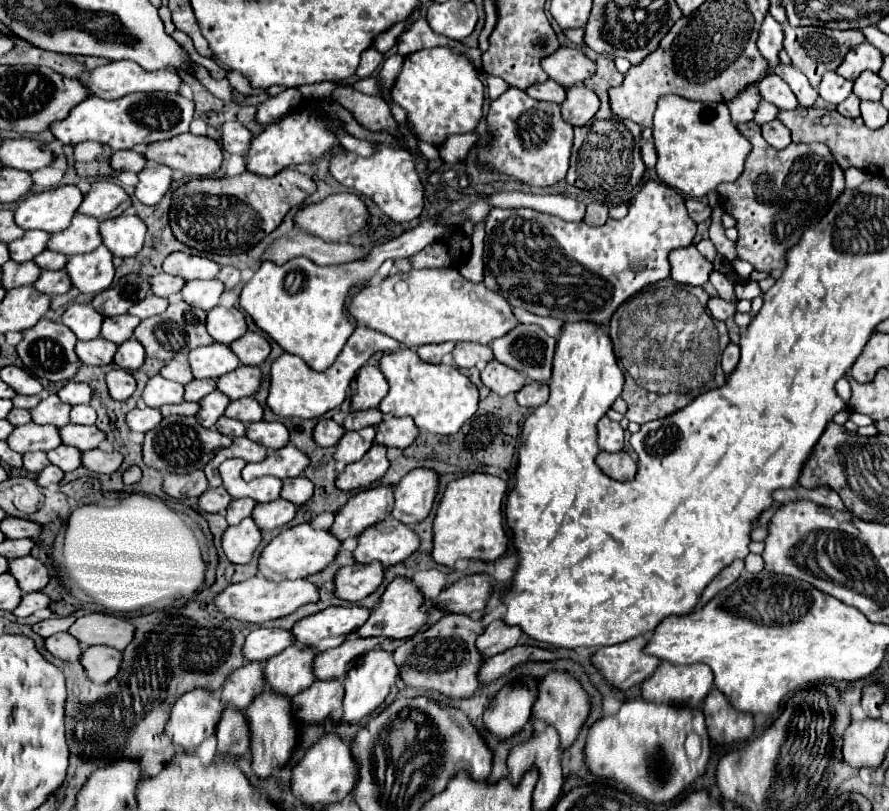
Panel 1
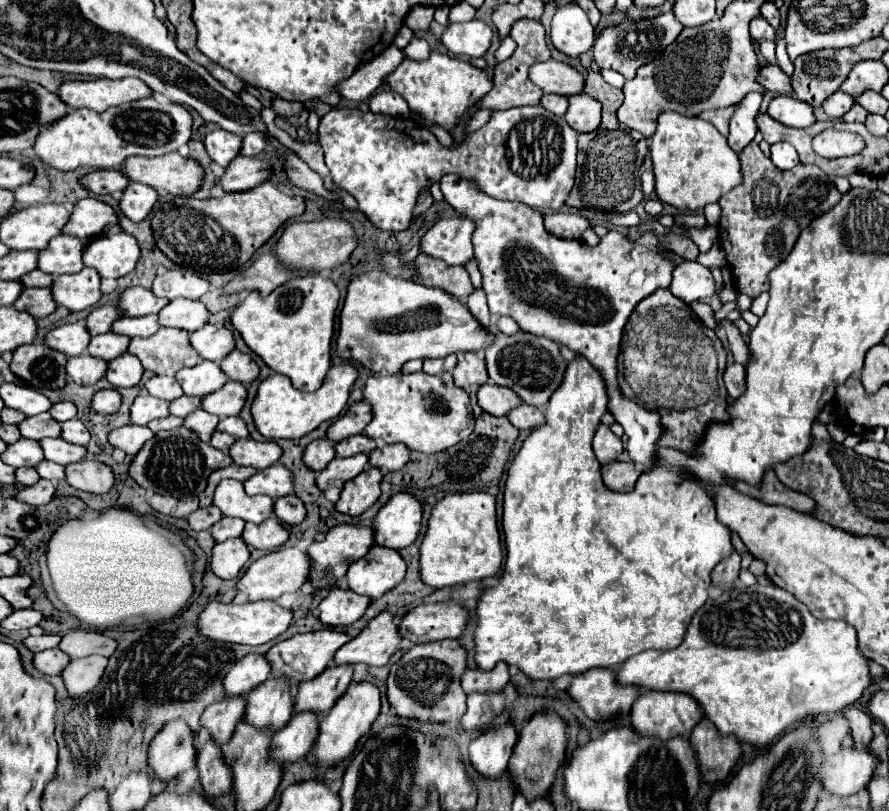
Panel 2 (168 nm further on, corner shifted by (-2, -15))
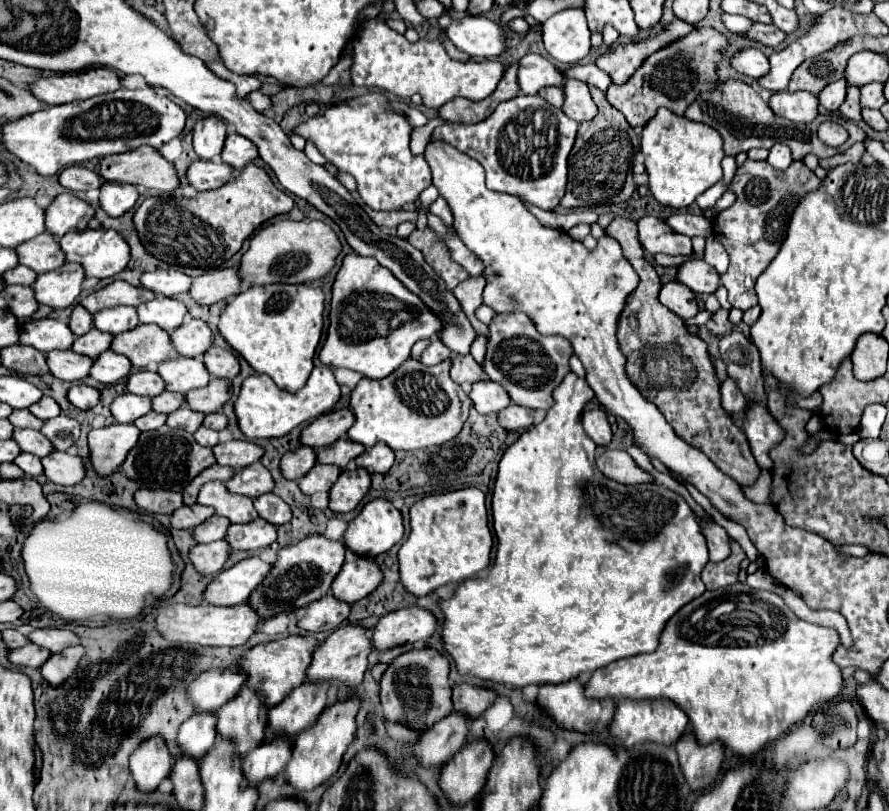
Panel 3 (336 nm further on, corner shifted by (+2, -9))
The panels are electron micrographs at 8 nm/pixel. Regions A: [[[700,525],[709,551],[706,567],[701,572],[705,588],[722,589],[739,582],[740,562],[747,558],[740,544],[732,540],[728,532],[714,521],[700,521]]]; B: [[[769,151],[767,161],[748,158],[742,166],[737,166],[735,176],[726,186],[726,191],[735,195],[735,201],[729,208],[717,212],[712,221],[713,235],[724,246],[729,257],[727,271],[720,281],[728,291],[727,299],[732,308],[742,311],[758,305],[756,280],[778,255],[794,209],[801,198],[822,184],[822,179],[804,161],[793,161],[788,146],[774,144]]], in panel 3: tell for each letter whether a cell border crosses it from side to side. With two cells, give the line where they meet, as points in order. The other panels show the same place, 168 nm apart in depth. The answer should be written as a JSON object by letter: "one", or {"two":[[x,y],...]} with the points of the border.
{"A":{"two":[[731,539],[730,552],[725,558],[716,562],[708,561]]},"B":{"two":[[792,160],[786,169],[776,169],[766,161]]}}

